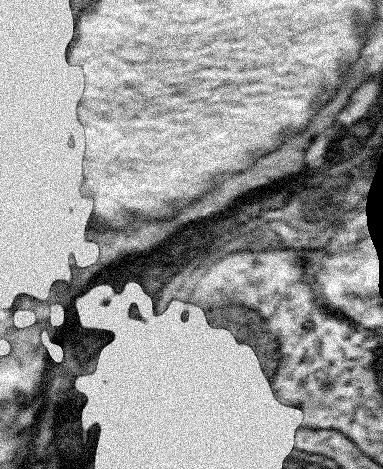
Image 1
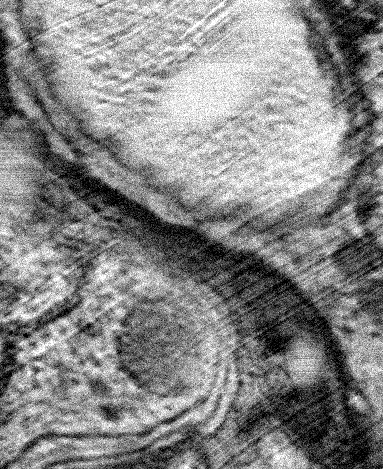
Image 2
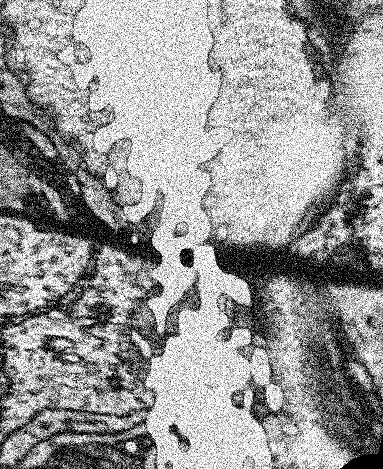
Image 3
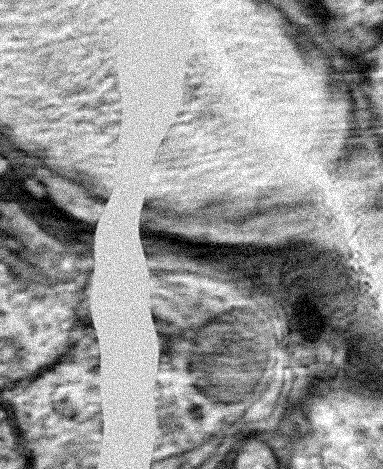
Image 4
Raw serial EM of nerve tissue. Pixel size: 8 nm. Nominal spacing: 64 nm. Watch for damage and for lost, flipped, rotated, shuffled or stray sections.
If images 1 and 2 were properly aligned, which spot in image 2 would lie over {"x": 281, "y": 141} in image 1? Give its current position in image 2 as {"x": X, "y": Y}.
{"x": 111, "y": 149}

